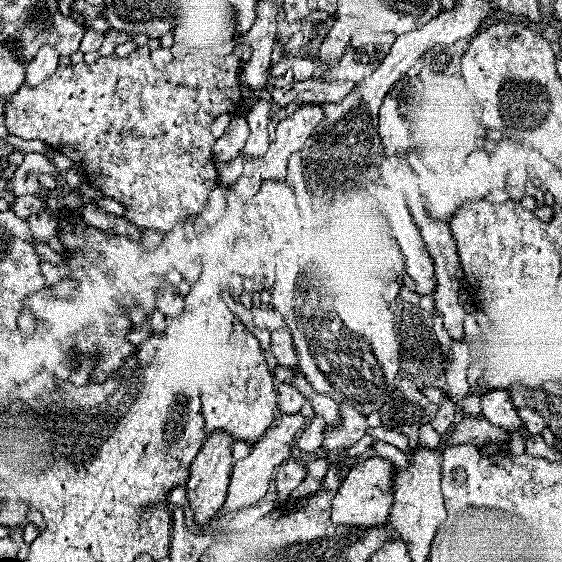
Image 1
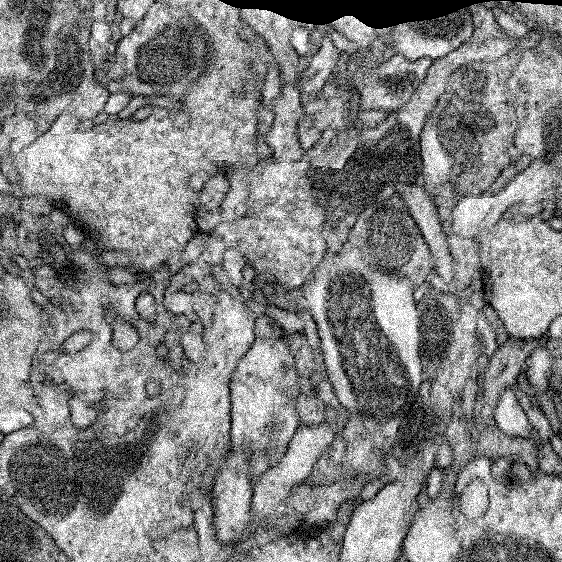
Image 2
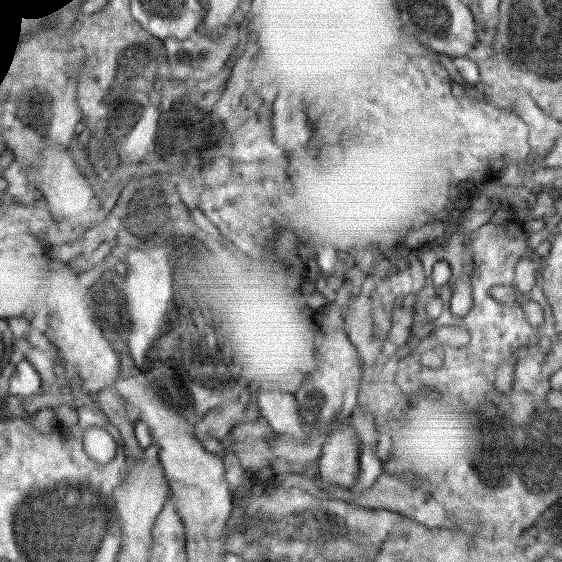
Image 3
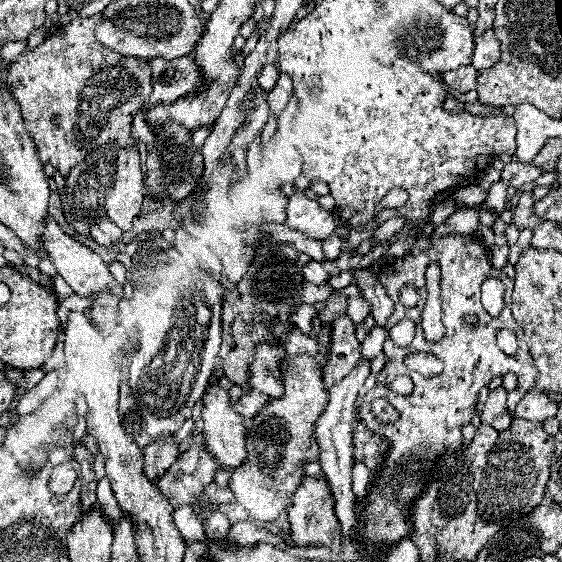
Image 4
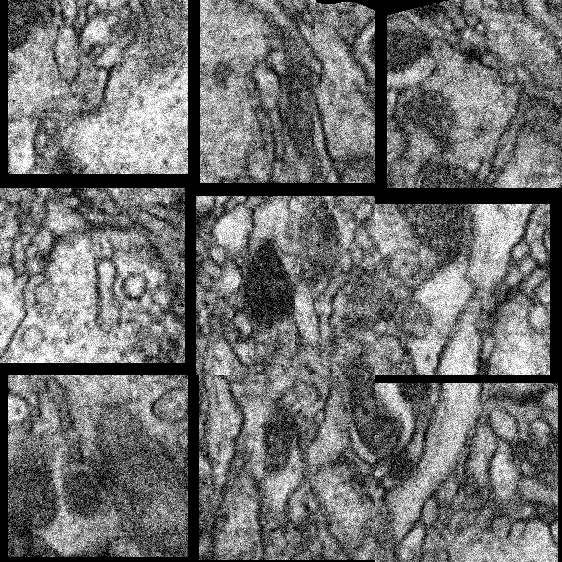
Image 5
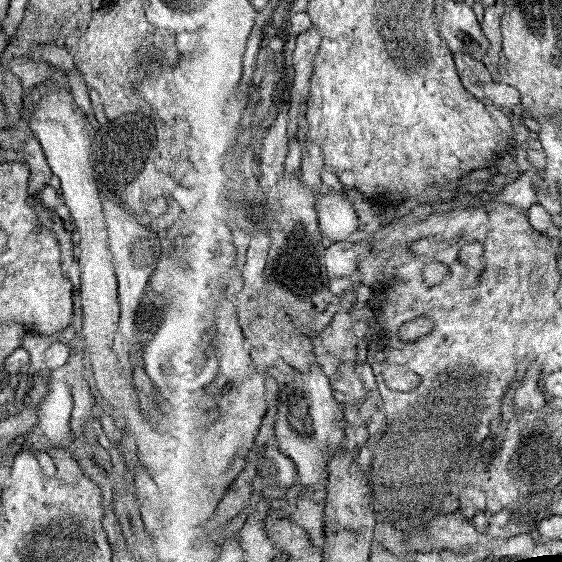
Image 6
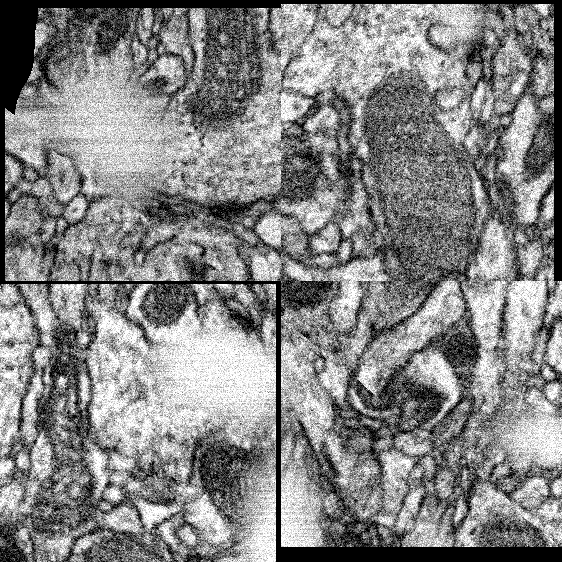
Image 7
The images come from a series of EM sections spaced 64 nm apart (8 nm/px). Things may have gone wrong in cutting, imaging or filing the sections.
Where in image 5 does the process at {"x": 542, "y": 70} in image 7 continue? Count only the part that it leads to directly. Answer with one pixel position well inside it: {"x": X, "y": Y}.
{"x": 280, "y": 380}

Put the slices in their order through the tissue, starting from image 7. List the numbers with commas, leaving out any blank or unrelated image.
7, 6, 5, 4, 3, 2, 1

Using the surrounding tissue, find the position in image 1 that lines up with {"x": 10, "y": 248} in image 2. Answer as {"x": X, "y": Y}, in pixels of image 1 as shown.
{"x": 8, "y": 189}

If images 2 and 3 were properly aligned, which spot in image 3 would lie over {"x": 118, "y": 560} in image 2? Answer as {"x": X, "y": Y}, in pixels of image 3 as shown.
{"x": 469, "y": 523}

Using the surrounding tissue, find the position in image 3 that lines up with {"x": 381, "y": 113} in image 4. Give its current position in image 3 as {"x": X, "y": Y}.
{"x": 392, "y": 76}

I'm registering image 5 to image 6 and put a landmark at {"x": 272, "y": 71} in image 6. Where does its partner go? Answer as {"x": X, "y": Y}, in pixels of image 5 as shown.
{"x": 300, "y": 108}

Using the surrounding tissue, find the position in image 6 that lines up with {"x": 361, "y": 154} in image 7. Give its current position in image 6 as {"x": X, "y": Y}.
{"x": 484, "y": 435}

